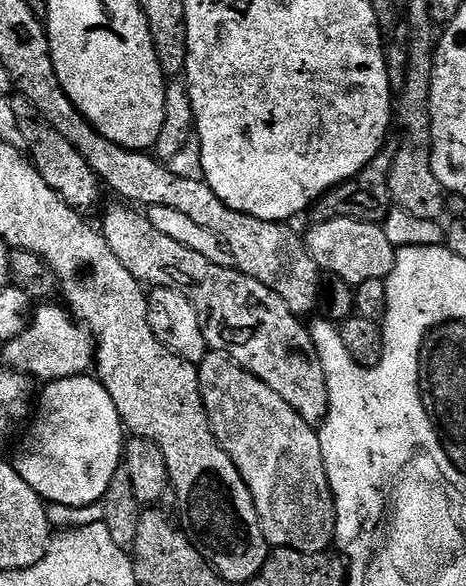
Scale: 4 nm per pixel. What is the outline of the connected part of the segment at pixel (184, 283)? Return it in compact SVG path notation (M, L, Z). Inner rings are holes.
M131 205L119 206L123 207L109 208L104 213L101 224L109 249L117 253L117 261L121 261L121 265L125 265L129 273L133 273L137 282L150 285L152 288L171 287L189 297L189 301L197 309L197 317L201 321L201 329L205 333L205 341L210 350L220 351L246 371L253 373L253 377L265 381L265 385L269 385L269 389L280 395L307 423L322 424L323 418L327 415L328 405L325 369L321 365L319 354L311 340L311 332L305 326L304 320L294 315L286 301L265 285L261 285L261 281L249 277L235 267L213 265L213 261L201 257L201 253L193 253L193 249L153 229L142 210Z

